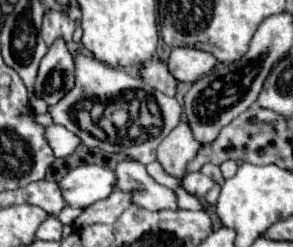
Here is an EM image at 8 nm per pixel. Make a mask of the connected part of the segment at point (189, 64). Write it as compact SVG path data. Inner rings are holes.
M175 47L167 59L167 65L177 81L193 83L207 75L217 65L217 59L195 47Z

